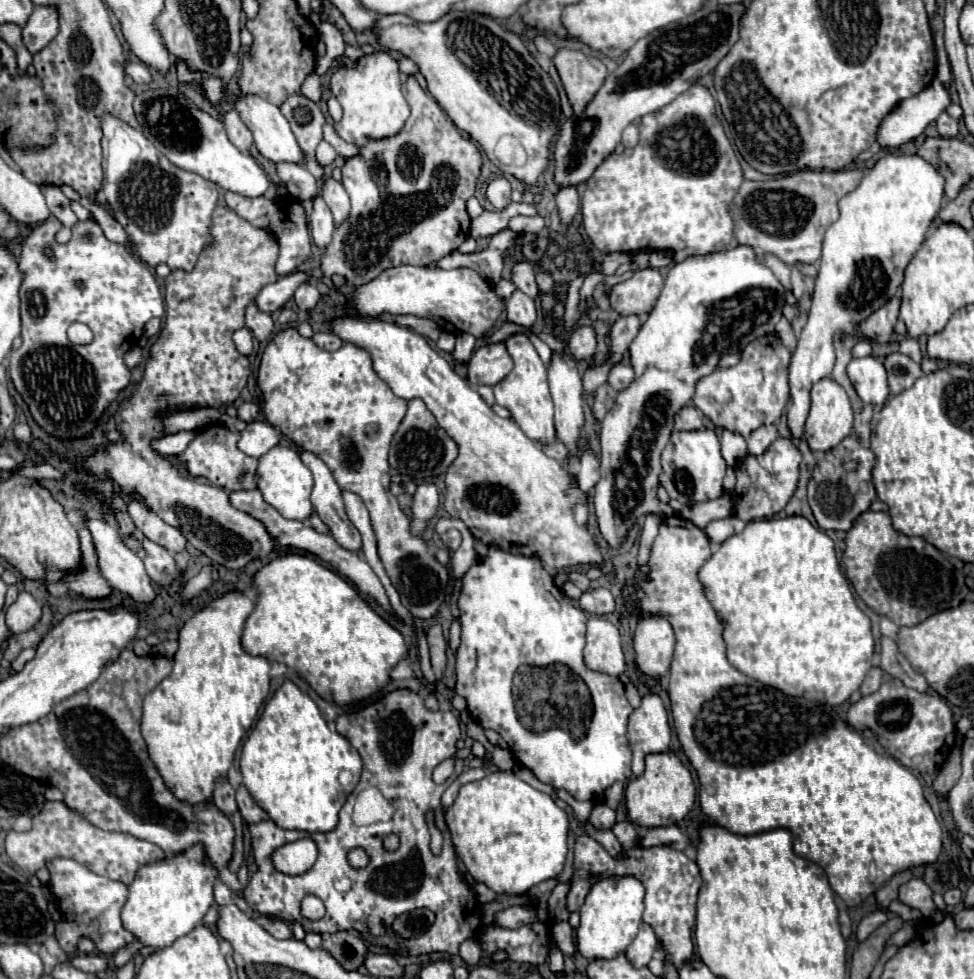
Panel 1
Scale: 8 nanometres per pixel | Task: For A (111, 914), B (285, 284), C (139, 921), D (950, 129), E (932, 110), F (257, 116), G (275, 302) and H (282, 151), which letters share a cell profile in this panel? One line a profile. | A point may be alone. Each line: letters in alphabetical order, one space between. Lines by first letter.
A
B G
C
D
E
F H

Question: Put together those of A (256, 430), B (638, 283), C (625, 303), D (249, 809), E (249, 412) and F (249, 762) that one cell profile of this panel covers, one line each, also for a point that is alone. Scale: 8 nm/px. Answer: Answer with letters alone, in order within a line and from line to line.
A
B C
D
E
F

